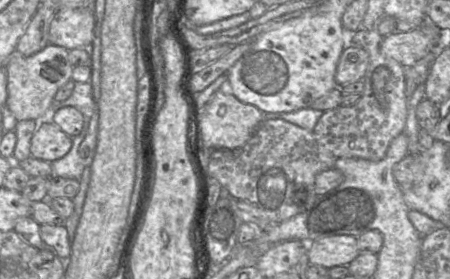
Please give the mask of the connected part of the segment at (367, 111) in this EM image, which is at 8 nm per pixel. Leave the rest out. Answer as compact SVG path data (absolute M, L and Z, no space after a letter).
M376 29L355 32L346 30L344 48L360 46L369 56L363 77L364 89L357 103L326 110L312 133L317 142L335 158L362 158L379 161L384 158L391 141L404 132L408 115L408 97L405 91L405 68L396 60L381 53L383 36Z

